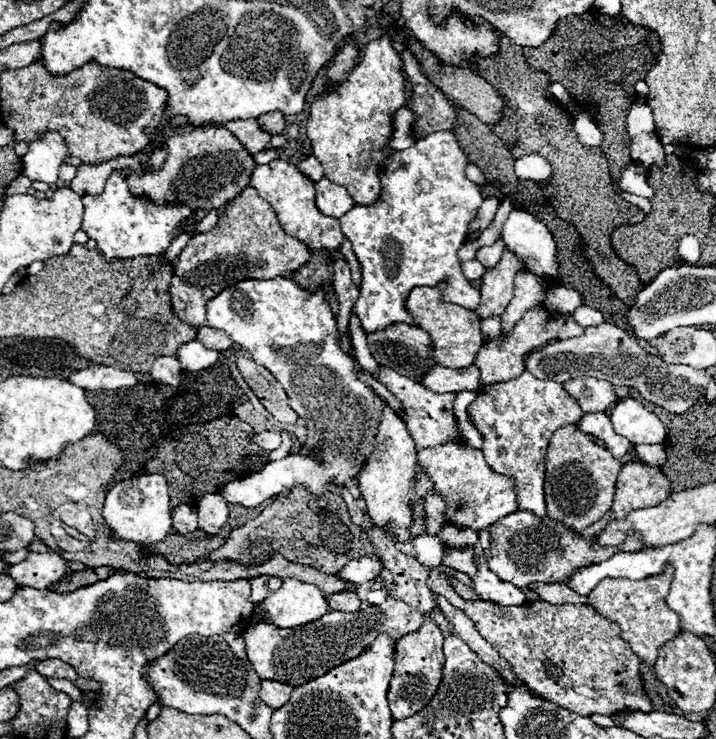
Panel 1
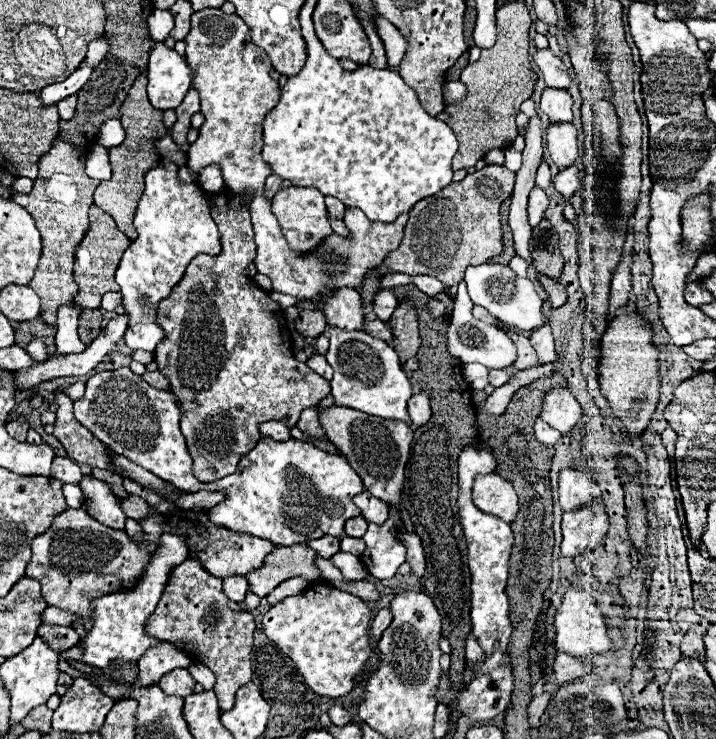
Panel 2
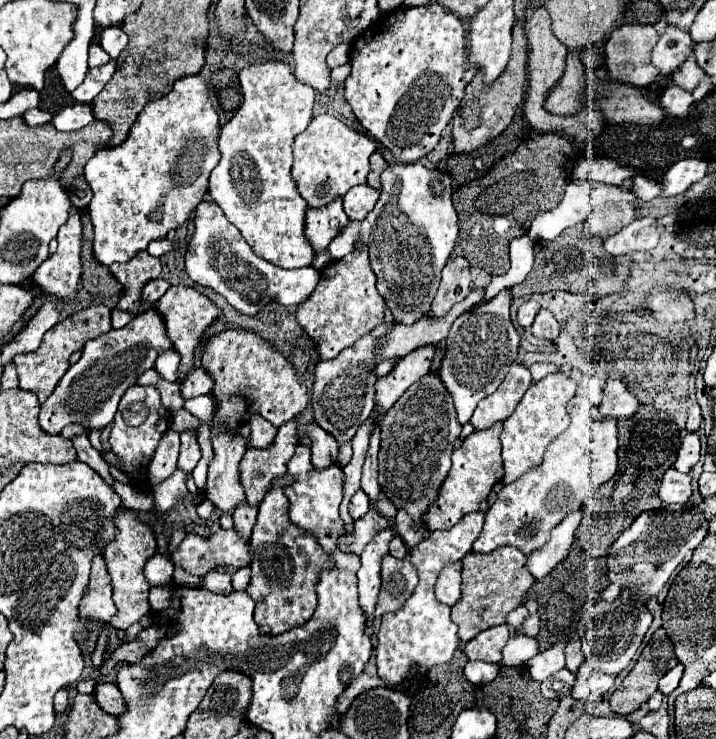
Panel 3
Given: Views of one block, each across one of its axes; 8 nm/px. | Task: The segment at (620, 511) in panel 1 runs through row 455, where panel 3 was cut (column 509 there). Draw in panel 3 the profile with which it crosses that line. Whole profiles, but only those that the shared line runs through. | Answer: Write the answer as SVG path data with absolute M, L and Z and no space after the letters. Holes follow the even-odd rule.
M506 624L488 628L484 632L480 632L478 636L474 636L464 652L468 654L470 660L486 660L486 662L498 662L502 658L502 648L508 642L510 630Z

